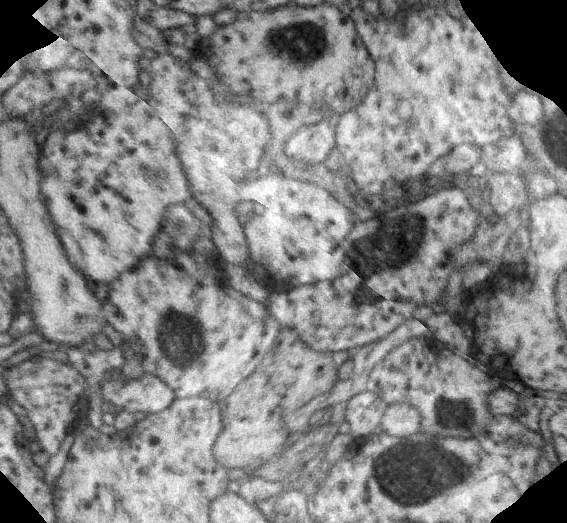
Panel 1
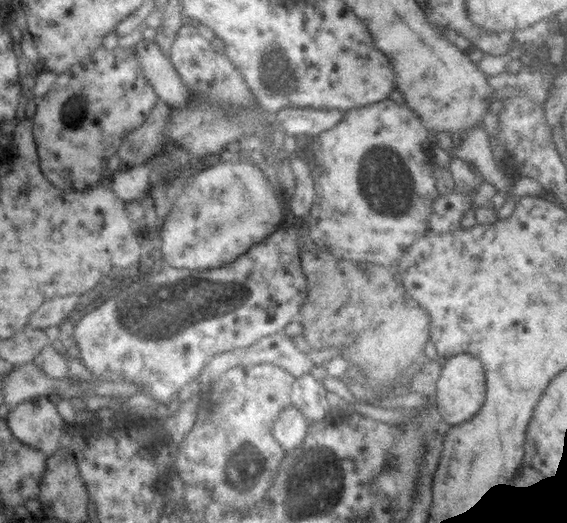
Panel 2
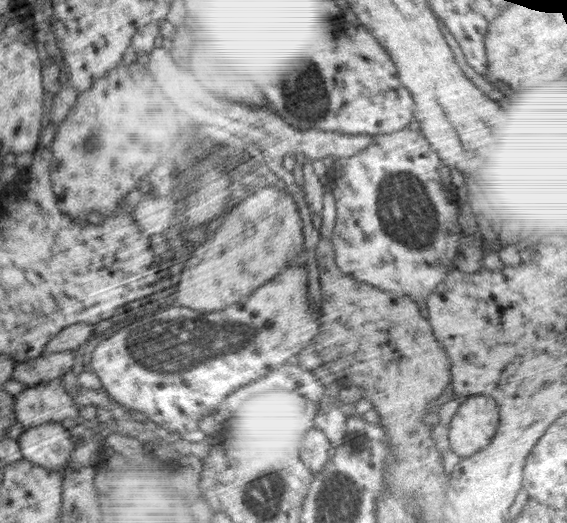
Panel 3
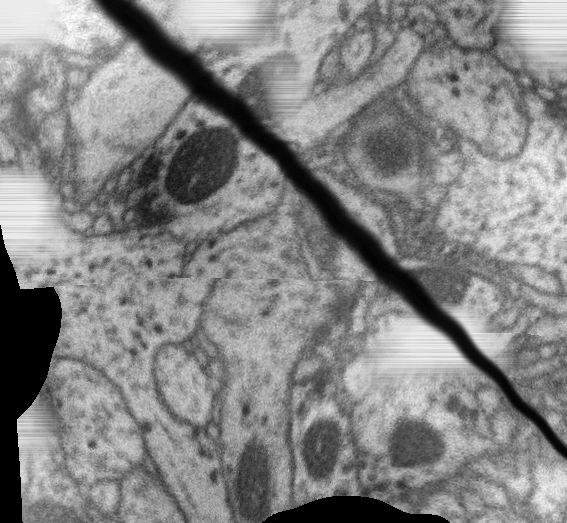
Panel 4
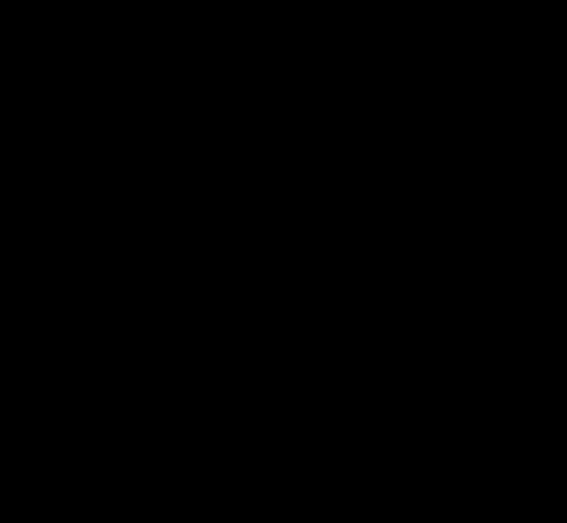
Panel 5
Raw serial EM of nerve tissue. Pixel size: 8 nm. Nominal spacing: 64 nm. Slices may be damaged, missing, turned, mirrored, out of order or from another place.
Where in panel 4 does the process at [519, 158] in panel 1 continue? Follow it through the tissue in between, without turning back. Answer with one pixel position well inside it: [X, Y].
[558, 304]

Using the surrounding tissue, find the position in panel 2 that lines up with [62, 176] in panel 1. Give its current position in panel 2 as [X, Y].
[342, 25]

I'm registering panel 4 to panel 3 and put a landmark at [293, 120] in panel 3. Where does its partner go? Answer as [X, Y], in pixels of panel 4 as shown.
[277, 117]

